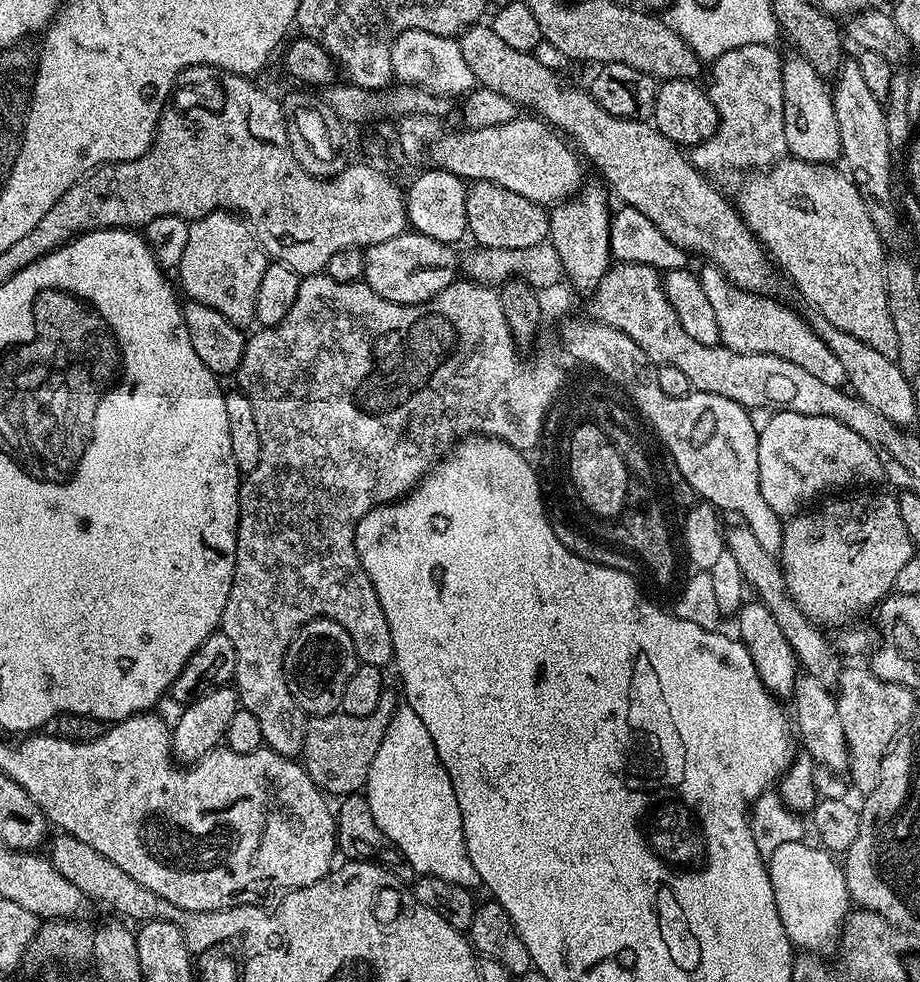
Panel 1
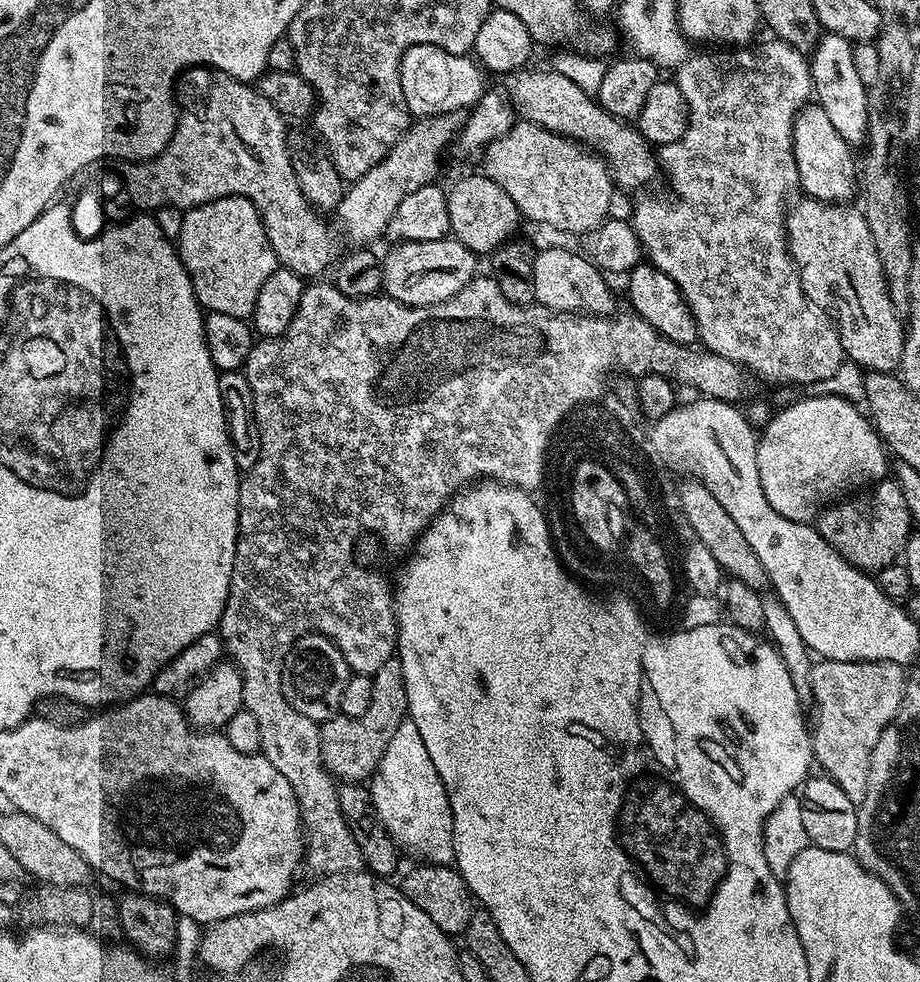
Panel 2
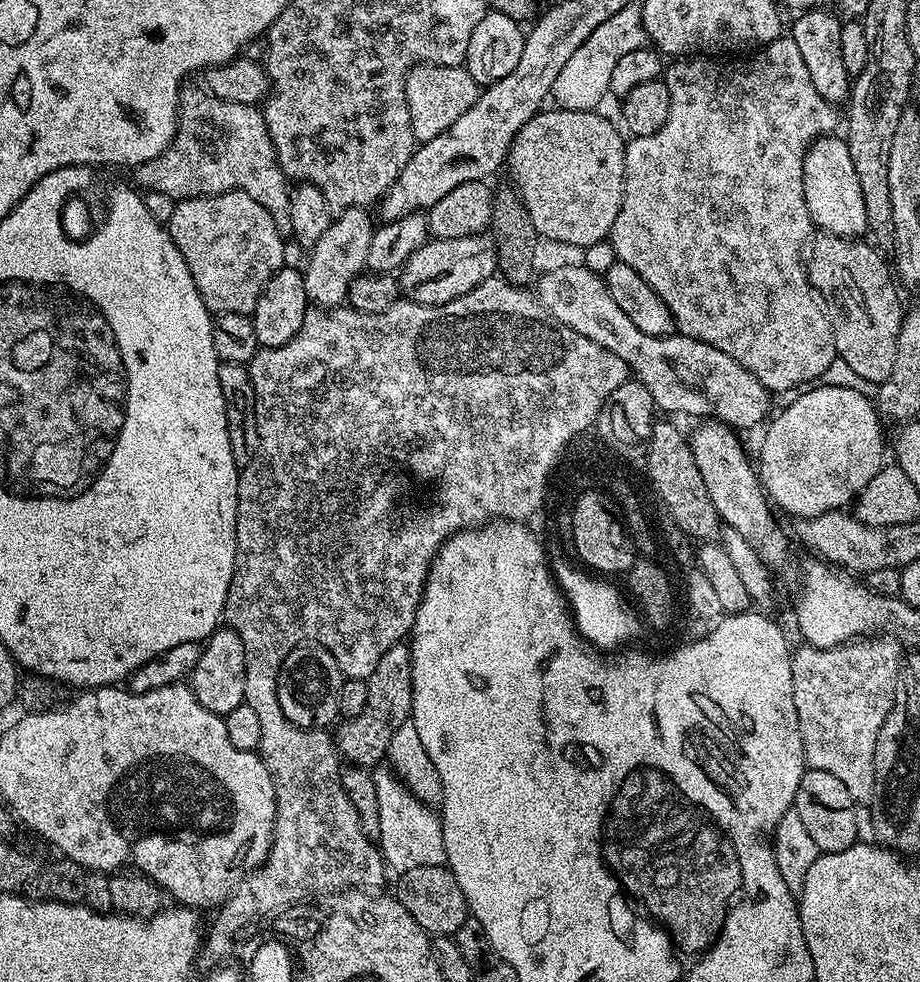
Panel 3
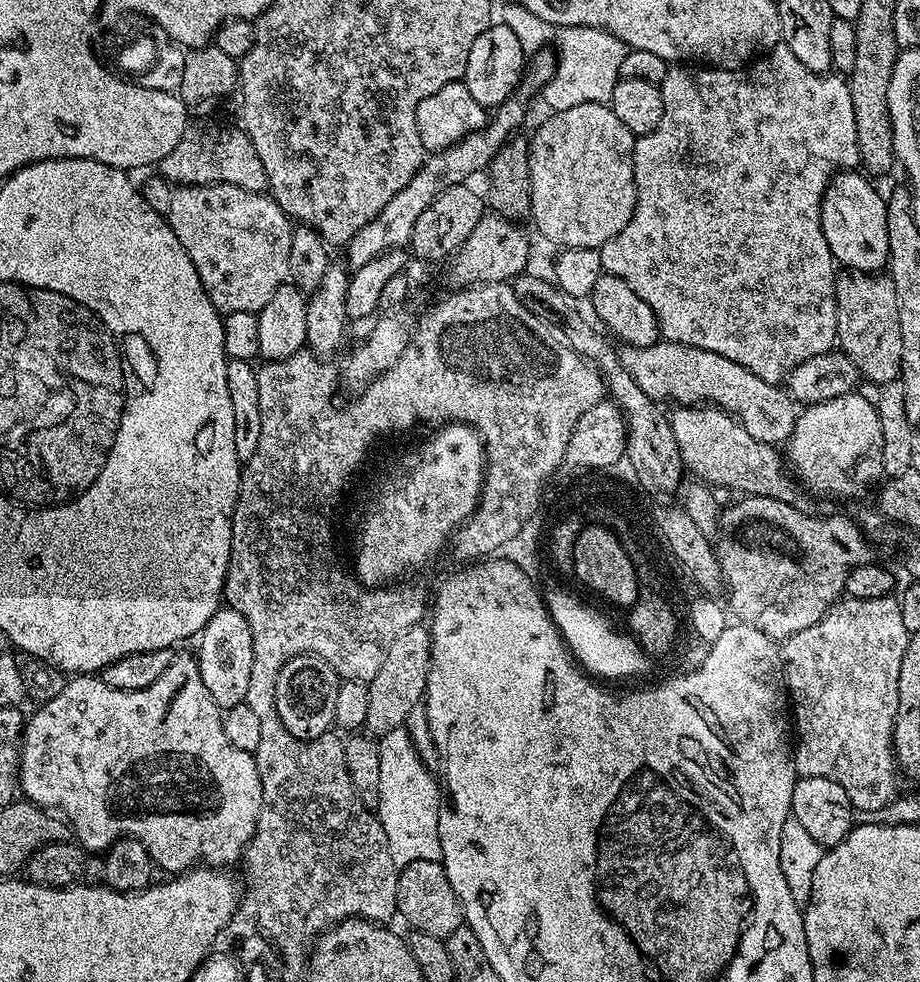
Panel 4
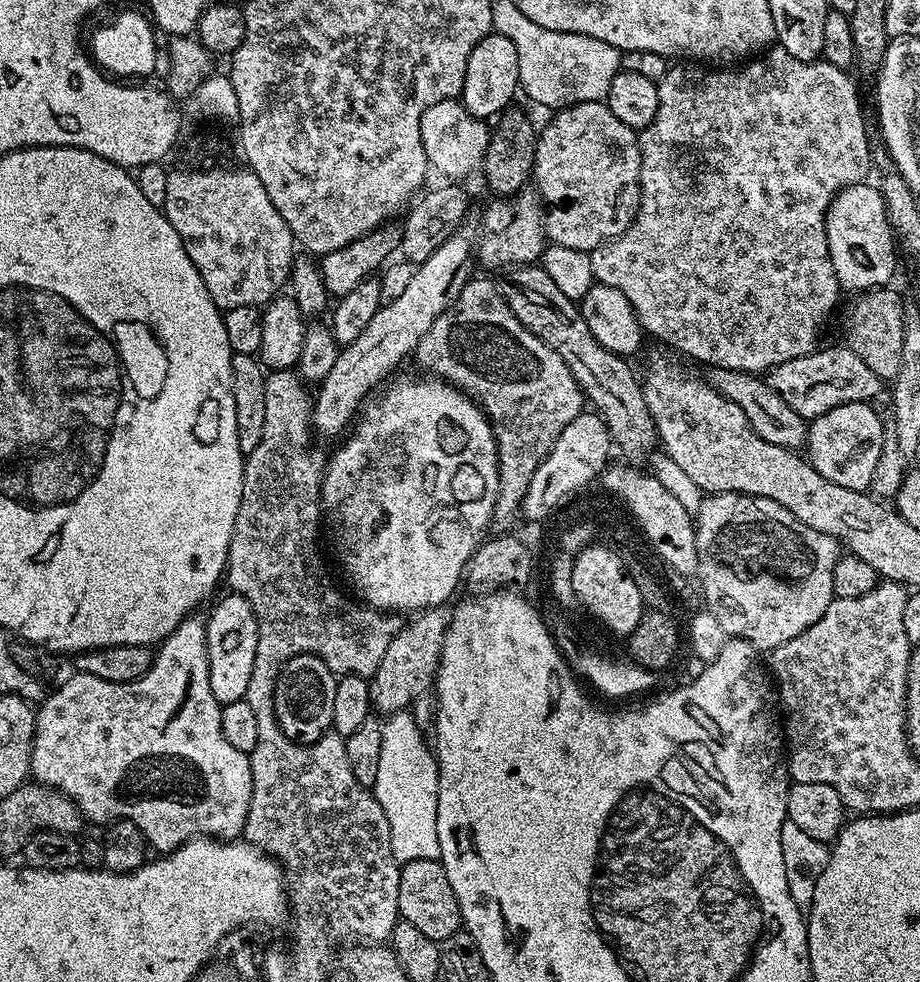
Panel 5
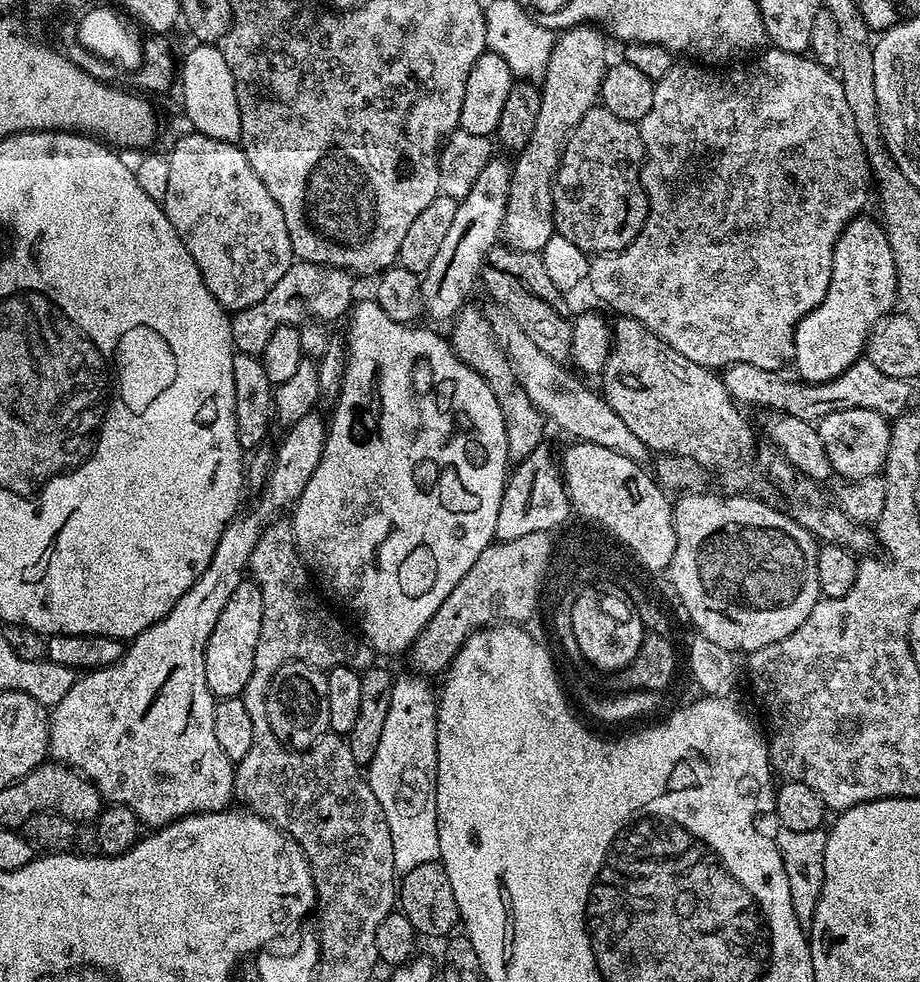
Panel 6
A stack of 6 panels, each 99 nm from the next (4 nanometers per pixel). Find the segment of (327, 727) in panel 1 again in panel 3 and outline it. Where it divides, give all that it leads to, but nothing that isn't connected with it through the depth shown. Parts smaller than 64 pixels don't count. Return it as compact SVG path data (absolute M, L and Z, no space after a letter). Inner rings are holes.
M404 642L390 646L390 650L382 654L378 666L374 666L374 674L370 674L367 681L370 694L366 697L366 710L362 710L362 714L345 719L344 725L341 723L335 729L337 732L334 732L334 743L336 751L348 764L358 764L361 768L371 769L387 757L394 730L409 723L412 715L411 647Z

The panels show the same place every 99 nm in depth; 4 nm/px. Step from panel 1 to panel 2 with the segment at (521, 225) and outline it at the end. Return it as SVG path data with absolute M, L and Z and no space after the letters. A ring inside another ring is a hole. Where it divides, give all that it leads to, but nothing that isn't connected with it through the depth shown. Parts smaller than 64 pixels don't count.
M464 176L453 188L447 189L448 209L450 210L450 232L458 242L466 245L477 254L492 254L496 249L511 241L522 225L522 217L518 206L514 206L514 198L498 186L490 177Z

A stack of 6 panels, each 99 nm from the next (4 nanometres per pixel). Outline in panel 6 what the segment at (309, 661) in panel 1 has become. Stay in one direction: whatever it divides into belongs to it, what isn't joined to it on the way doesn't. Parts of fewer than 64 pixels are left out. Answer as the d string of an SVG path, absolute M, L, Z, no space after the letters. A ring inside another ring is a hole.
M293 660L284 664L274 674L268 687L268 697L264 703L264 712L268 715L270 730L289 748L308 750L319 745L320 741L330 732L330 701L326 699L327 675L317 665L307 664L305 660Z

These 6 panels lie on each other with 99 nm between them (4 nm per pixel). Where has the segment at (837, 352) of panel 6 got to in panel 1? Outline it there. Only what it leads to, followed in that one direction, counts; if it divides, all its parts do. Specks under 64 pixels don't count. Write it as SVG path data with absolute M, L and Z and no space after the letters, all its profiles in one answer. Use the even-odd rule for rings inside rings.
M799 58L785 59L782 70L782 90L784 91L784 125L786 126L786 146L797 160L811 164L832 164L841 159L838 118L834 114L834 102L830 84L819 76L810 62Z

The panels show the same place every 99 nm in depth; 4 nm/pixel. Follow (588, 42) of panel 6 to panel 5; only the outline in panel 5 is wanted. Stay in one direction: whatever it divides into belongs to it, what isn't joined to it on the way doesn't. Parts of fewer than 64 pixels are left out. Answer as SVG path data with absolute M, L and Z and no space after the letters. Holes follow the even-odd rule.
M521 190L511 198L496 198L478 223L475 255L488 268L512 268L515 264L532 264L541 259L546 247L546 229L539 192Z

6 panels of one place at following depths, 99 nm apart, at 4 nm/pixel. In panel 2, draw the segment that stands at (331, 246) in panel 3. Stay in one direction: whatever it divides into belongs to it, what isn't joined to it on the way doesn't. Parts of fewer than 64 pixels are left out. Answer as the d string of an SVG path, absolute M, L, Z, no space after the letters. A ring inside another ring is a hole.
M463 111L447 112L441 116L425 116L417 119L408 131L400 137L399 142L391 148L362 178L351 181L340 205L334 210L334 216L340 219L340 228L352 246L368 246L371 240L383 237L388 231L390 218L394 218L394 210L402 203L406 194L414 194L422 186L433 183L440 172L440 155L449 151L459 131L464 127L466 119Z

